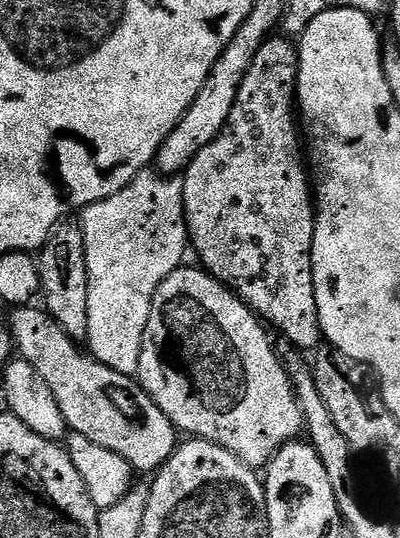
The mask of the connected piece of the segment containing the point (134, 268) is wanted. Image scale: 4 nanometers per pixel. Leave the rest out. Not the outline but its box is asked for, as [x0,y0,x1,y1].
[80,168,188,375]

